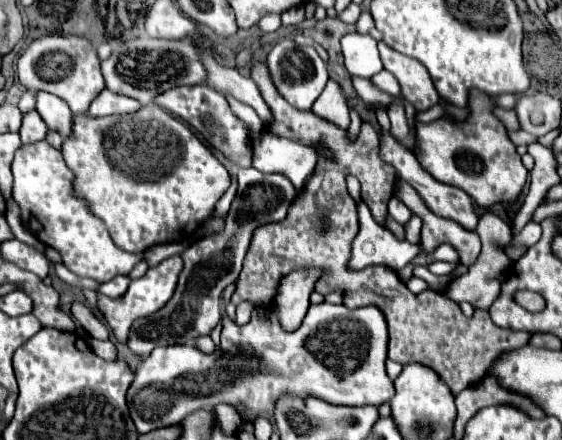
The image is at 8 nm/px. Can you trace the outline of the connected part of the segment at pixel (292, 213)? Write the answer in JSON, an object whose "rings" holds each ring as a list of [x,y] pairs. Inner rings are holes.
{"rings":[[[257,61],[253,65],[251,79],[255,81],[255,85],[259,85],[259,91],[263,93],[271,115],[275,117],[267,125],[269,133],[285,133],[289,139],[301,141],[303,145],[315,149],[315,153],[319,153],[319,165],[315,165],[313,175],[307,179],[307,187],[295,195],[295,201],[291,201],[287,217],[279,223],[261,225],[259,229],[255,229],[251,245],[247,249],[247,257],[243,261],[241,275],[237,279],[237,289],[231,297],[233,305],[249,301],[257,307],[271,307],[277,297],[279,281],[287,273],[291,273],[293,269],[317,267],[323,271],[323,275],[315,283],[317,293],[327,295],[333,291],[341,291],[343,305],[349,305],[349,309],[365,305],[375,305],[383,309],[389,327],[389,359],[401,365],[417,361],[435,369],[453,393],[459,393],[467,385],[485,377],[487,365],[491,365],[491,361],[503,349],[517,349],[519,345],[525,345],[529,341],[529,333],[497,327],[487,311],[477,309],[473,317],[465,317],[455,301],[431,289],[419,295],[411,293],[397,277],[397,273],[385,265],[371,265],[361,271],[353,271],[349,267],[351,243],[357,235],[359,223],[357,207],[347,193],[345,177],[355,175],[359,179],[363,201],[369,205],[373,219],[381,225],[387,219],[387,201],[393,195],[397,179],[395,169],[379,159],[379,135],[375,127],[363,121],[357,139],[351,141],[347,129],[341,129],[335,123],[317,117],[313,111],[289,107],[289,103],[279,97],[279,91],[271,81],[271,73],[267,73],[267,61]],[[323,139],[327,139],[327,149],[331,153],[329,159],[325,159],[323,151],[319,149],[319,145],[323,145]]]}

